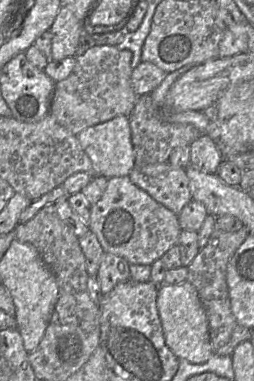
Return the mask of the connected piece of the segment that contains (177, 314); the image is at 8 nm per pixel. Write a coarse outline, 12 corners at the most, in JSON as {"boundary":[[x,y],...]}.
{"boundary":[[190,282],[161,284],[168,348],[190,363],[212,355],[206,311]]}

